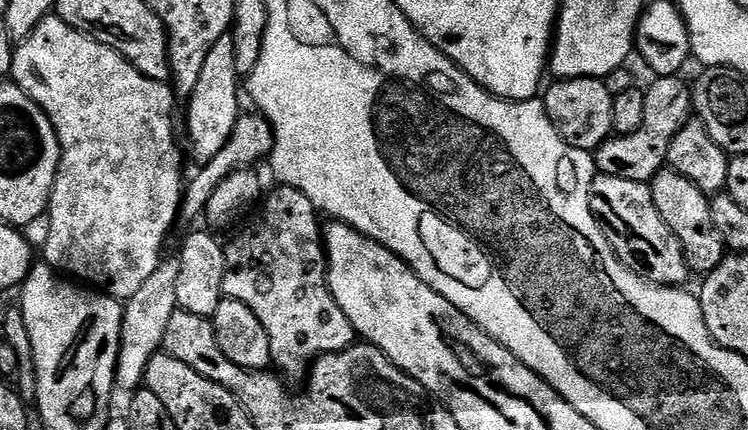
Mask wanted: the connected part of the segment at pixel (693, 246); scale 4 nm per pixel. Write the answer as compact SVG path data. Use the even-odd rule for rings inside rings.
M665 166L659 174L650 181L654 206L658 206L658 214L670 226L674 238L684 251L684 257L689 269L693 273L707 274L722 262L726 255L726 249L722 242L722 234L718 234L718 226L714 226L714 214L712 213L712 201L709 193L698 190L694 182L688 178L682 178L682 174L673 172Z

